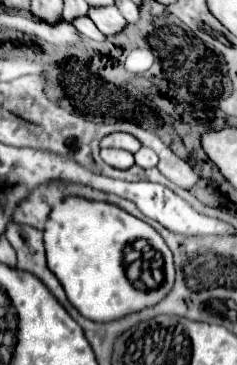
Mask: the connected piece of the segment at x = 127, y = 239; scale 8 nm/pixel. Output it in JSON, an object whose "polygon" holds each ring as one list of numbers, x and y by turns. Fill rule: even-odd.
{"polygon":[[70,197,54,205,44,229,44,245,48,269,52,269,52,273,60,279,68,301,80,311,82,317,88,317,90,321,110,323,130,313,148,309,160,303,174,285,174,259,164,239,148,223,132,217,116,205,86,201,78,197],[140,239,154,247,156,255,162,259,160,269,166,277,164,283,154,291,142,291,134,287,126,273,124,251,128,245,134,245]]}

